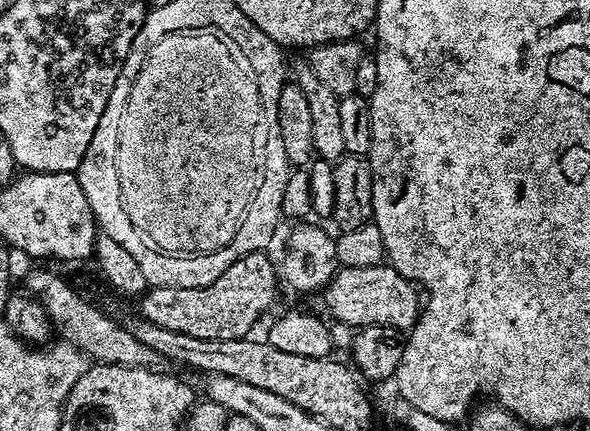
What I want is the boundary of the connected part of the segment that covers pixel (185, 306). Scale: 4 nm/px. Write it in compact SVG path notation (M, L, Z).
M262 251L240 257L207 287L148 288L139 298L139 312L155 327L195 335L195 339L248 338L257 320L272 307L279 290L277 267L272 260L269 262L269 255Z

